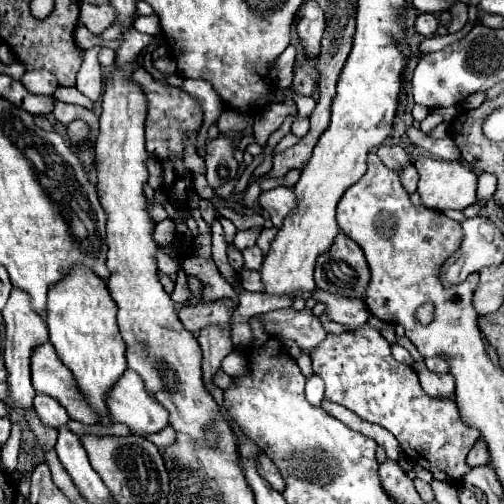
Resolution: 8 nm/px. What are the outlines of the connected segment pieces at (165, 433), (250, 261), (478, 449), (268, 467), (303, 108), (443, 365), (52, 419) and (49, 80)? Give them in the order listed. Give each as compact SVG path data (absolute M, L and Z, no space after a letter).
M168 425L161 432L152 434L148 439L153 442L158 449L162 452L167 446L175 442L176 433L175 430Z
M254 245L254 247L250 247L250 249L244 249L242 255L244 255L244 267L246 267L246 269L250 269L250 271L258 271L258 269L260 269L262 259L264 259L260 247Z
M478 441L478 443L474 445L474 449L468 453L466 463L468 463L470 467L482 467L482 465L488 463L488 459L486 459L486 447L482 447L482 441Z
M260 455L260 457L258 457L258 473L260 473L278 493L282 493L282 489L286 487L286 481L284 481L284 477L278 473L278 467L276 467L266 455Z
M292 95L297 105L298 115L303 118L309 118L315 108L316 101L312 97L304 97L301 95Z
M432 357L432 359L424 359L424 363L426 363L426 367L428 367L432 373L440 373L440 375L448 373L448 363L446 363L444 359Z
M36 395L34 397L34 409L36 409L36 415L40 417L40 421L48 427L58 429L70 421L64 407L58 401L50 399L48 395Z
M36 69L24 73L22 85L34 95L54 95L54 91L58 89L58 79L50 71Z

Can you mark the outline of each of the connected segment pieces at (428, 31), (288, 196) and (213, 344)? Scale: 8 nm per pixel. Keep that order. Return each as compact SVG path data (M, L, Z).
M422 13L418 19L416 19L416 31L420 33L420 35L426 35L426 37L430 37L434 31L436 31L436 27L438 27L438 19L432 15L432 13Z
M276 187L270 191L262 191L258 201L262 209L270 213L270 221L274 223L274 227L282 227L282 221L298 209L296 195L290 187Z
M204 327L198 333L198 343L202 347L202 373L204 373L204 387L212 395L212 399L222 405L224 403L224 389L214 385L214 373L220 369L222 359L234 349L230 341L230 333L218 327Z

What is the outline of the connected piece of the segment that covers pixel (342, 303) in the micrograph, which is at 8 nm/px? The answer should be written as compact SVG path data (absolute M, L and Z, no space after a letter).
M318 289L314 291L314 297L326 305L326 315L332 321L344 325L346 331L362 327L370 317L370 311L364 301L358 303L358 299L338 299L338 295L326 295L326 291Z

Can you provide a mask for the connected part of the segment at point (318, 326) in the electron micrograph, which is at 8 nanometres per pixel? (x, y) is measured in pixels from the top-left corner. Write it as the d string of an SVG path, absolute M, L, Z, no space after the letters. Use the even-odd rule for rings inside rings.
M286 307L256 317L262 321L268 335L274 335L276 339L292 339L304 353L312 353L312 349L316 349L324 339L322 323L312 313L312 309L296 311L292 307Z

